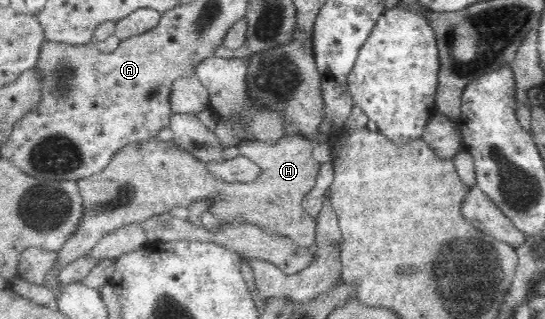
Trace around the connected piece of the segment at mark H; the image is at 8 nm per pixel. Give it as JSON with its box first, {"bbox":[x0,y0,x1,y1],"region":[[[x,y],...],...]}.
{"bbox":[44,134,321,289],"region":[[[301,134],[281,137],[275,145],[248,139],[241,141],[238,145],[240,155],[251,159],[261,168],[259,177],[251,183],[227,183],[217,179],[205,169],[205,162],[191,153],[186,155],[178,151],[174,141],[161,141],[153,137],[121,147],[103,171],[77,181],[83,196],[83,217],[77,231],[67,237],[67,242],[58,251],[58,260],[47,272],[44,286],[57,289],[59,269],[79,256],[89,254],[104,235],[132,223],[139,224],[173,207],[188,208],[199,200],[209,200],[209,212],[224,222],[241,220],[257,224],[312,250],[316,223],[315,218],[307,215],[303,209],[302,199],[313,189],[321,167],[319,161],[313,159],[314,146],[307,136]]]}

